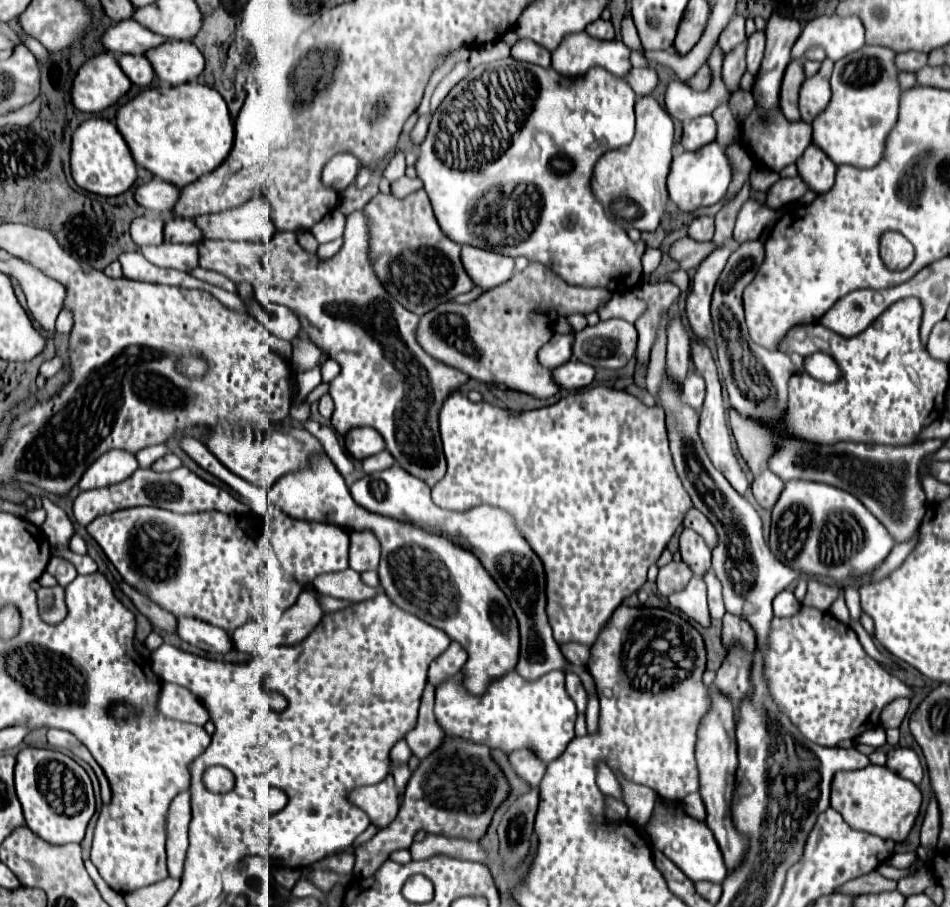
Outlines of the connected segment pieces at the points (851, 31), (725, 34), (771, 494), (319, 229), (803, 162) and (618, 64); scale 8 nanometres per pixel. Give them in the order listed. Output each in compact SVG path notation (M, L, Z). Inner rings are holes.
M819 16L811 20L801 36L797 38L791 58L793 60L803 60L805 52L813 46L821 46L833 62L845 58L851 52L857 52L859 48L865 46L863 40L863 24L857 16L849 18L839 18L839 16Z
M735 14L731 18L731 24L727 24L727 28L721 32L719 36L719 46L721 50L727 54L731 52L739 42L743 42L747 36L745 36L745 18Z
M765 470L761 476L757 476L751 484L751 490L753 490L753 496L755 500L759 502L761 508L765 510L773 510L775 502L779 500L781 492L783 492L783 480L779 476L775 476L771 470Z
M339 210L327 214L319 224L315 224L311 228L311 232L313 232L313 236L317 238L319 244L331 242L333 238L341 238L343 230L345 230L345 216Z
M811 144L797 160L797 170L807 188L813 190L815 194L823 194L833 188L837 166L815 144Z
M587 32L567 36L555 52L551 52L551 66L563 76L581 76L593 66L607 68L615 76L627 76L631 70L631 50L621 40L595 40Z

